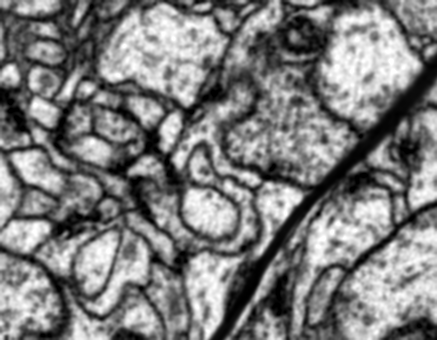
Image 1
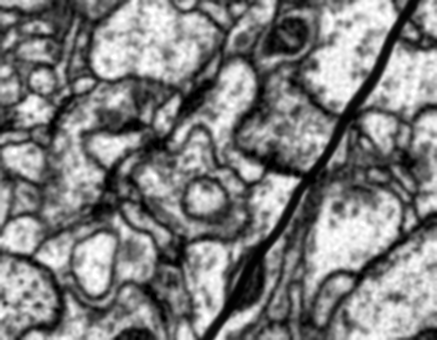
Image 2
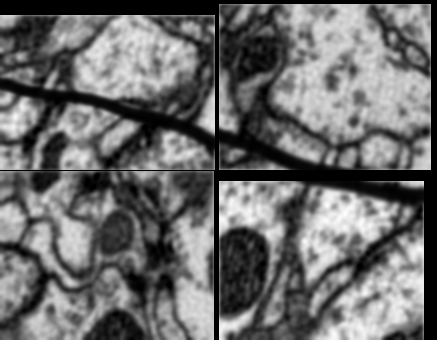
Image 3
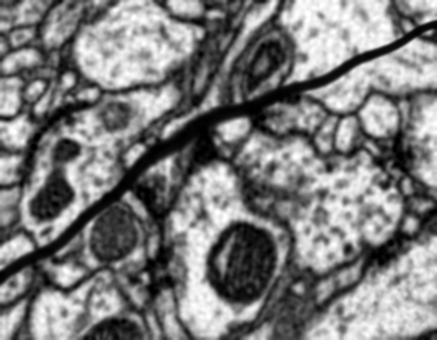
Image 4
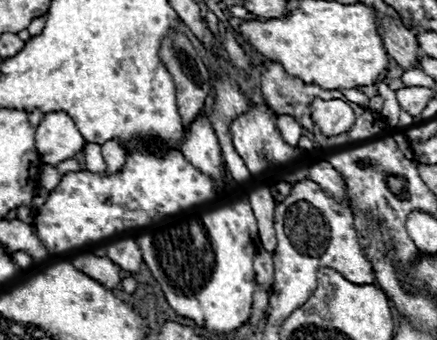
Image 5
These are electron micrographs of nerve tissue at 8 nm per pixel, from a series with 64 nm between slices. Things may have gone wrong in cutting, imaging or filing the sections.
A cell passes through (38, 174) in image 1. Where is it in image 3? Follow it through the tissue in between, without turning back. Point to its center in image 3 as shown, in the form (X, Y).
(4, 158)

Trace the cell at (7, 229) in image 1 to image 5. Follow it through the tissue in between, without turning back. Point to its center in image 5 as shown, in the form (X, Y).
(429, 236)

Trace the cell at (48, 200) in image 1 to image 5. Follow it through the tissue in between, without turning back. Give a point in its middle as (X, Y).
(436, 176)

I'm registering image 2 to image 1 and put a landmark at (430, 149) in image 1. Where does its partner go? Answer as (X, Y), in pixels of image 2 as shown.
(436, 157)

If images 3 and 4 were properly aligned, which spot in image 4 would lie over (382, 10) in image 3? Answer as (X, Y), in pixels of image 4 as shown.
(396, 0)

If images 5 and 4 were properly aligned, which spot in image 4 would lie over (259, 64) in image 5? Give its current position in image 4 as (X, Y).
(189, 69)

